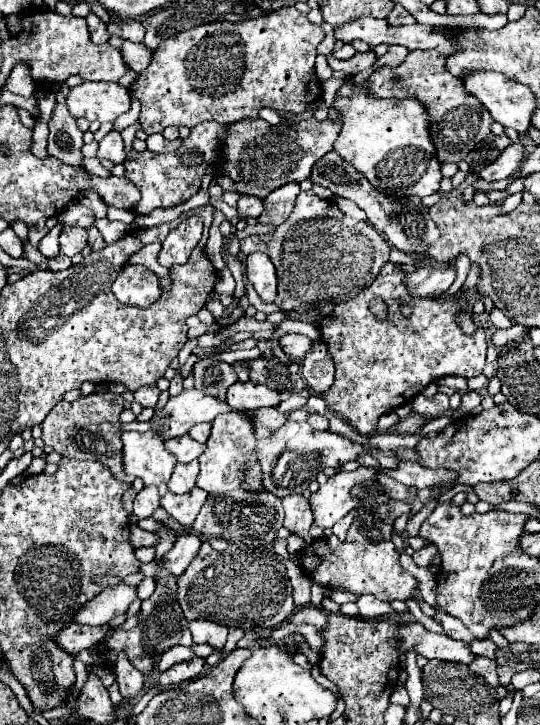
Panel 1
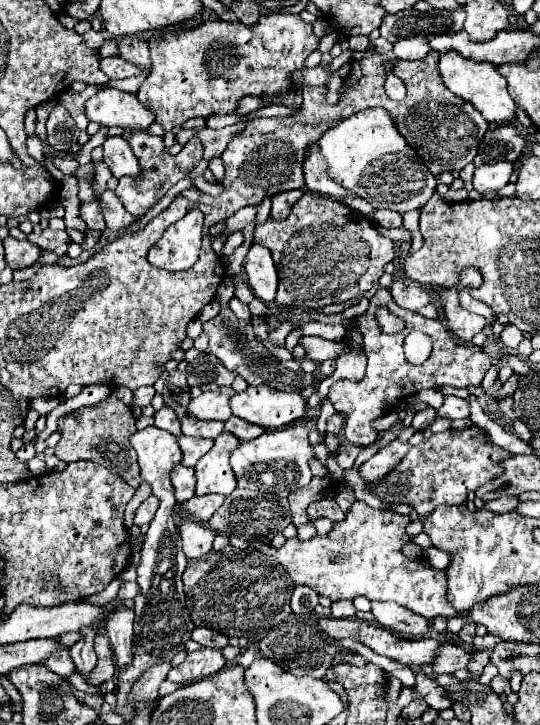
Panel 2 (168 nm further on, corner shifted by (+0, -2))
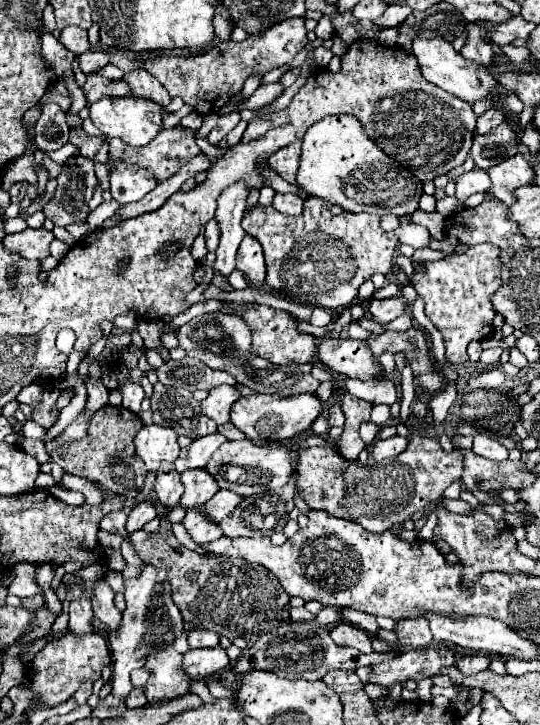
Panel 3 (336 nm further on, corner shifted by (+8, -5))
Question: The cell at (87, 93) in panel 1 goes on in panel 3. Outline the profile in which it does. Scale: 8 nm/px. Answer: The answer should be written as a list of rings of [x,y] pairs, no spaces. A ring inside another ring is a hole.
[[[131,96],[125,98],[105,98],[97,104],[89,106],[93,124],[109,138],[121,138],[129,146],[145,146],[149,144],[161,130],[163,130],[163,114],[161,108],[149,104],[149,100],[133,100]]]

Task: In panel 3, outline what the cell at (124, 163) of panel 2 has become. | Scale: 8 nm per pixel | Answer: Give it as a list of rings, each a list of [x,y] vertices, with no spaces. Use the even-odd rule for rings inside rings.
[[[109,164],[109,180],[111,194],[119,204],[137,202],[157,186],[153,172],[133,164]]]

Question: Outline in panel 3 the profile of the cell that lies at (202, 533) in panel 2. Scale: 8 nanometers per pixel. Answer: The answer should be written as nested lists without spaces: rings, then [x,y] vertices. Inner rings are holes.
[[[193,508],[193,510],[187,510],[187,516],[183,520],[185,528],[189,530],[191,538],[197,542],[197,544],[205,544],[205,542],[213,542],[217,538],[223,536],[221,528],[217,522],[209,520],[201,510]]]

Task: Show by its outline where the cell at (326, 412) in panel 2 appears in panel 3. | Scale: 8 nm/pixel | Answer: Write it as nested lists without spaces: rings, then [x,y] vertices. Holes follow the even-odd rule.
[[[411,430],[411,440],[405,452],[387,458],[383,462],[373,462],[373,460],[369,464],[349,462],[339,454],[333,440],[327,440],[325,446],[303,450],[297,462],[297,488],[303,488],[303,498],[311,510],[325,510],[329,516],[357,522],[369,532],[385,532],[391,530],[395,524],[401,526],[405,518],[409,518],[417,510],[423,510],[427,504],[437,502],[443,496],[445,488],[461,478],[461,472],[463,472],[463,456],[457,450],[445,452],[441,450],[437,440],[421,434],[419,430]]]

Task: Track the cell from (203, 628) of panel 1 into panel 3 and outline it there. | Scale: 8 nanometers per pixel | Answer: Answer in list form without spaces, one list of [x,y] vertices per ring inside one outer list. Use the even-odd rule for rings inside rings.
[[[211,630],[189,632],[189,646],[191,648],[213,648],[219,644],[219,636]]]

